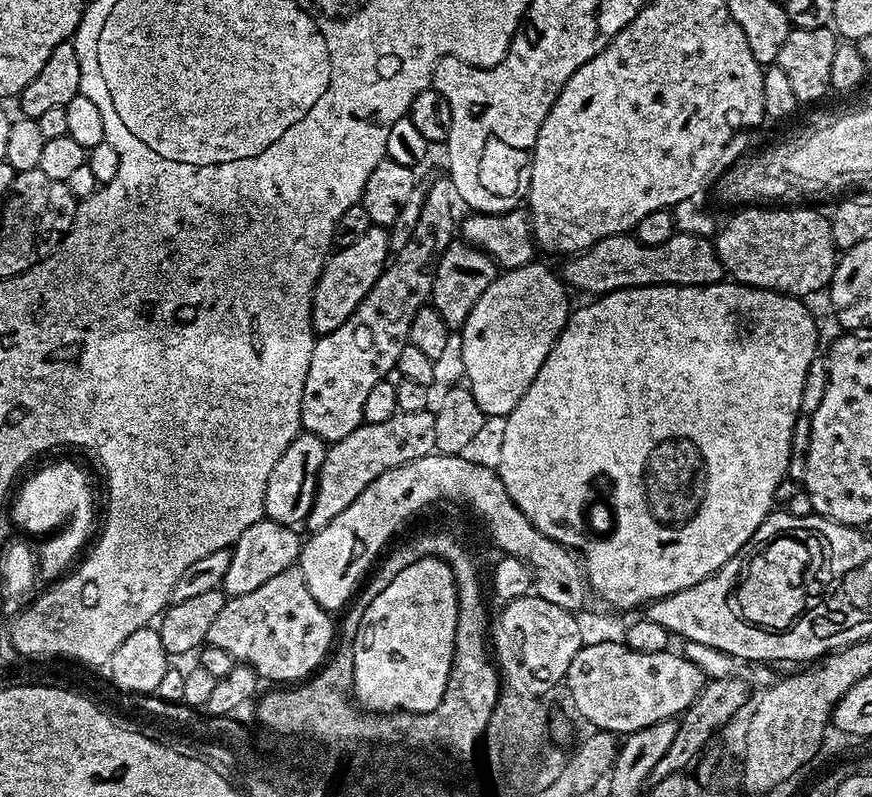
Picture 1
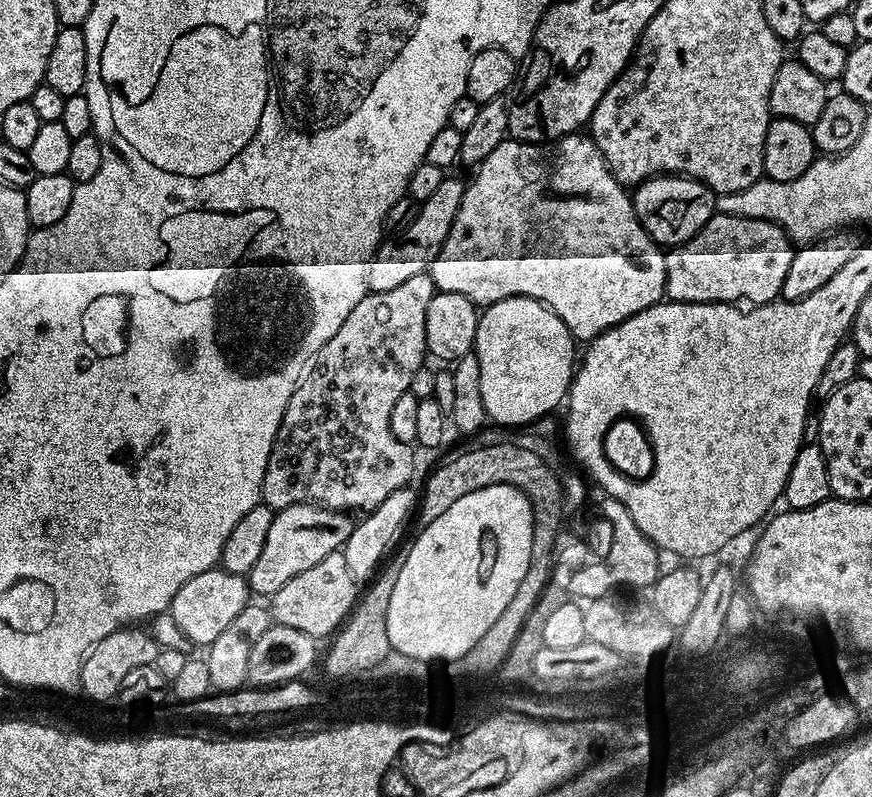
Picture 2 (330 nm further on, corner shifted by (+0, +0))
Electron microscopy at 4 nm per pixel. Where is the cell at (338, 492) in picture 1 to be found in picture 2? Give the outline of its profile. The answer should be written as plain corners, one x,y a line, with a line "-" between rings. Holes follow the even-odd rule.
295,504
276,512
274,522
270,522
270,531
266,543
262,546
262,555
258,562
246,573
248,587
260,598
271,598
290,578
310,570
310,566
322,562
326,554
341,551
350,538
354,520
347,512
336,508
323,508
320,504

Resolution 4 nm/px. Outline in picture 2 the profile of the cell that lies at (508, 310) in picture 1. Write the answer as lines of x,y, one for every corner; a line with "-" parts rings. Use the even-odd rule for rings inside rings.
511,296
487,305
480,312
474,351
482,370
482,402
489,417
500,426
528,426
531,420
561,407
578,367
576,347
566,322
541,300

